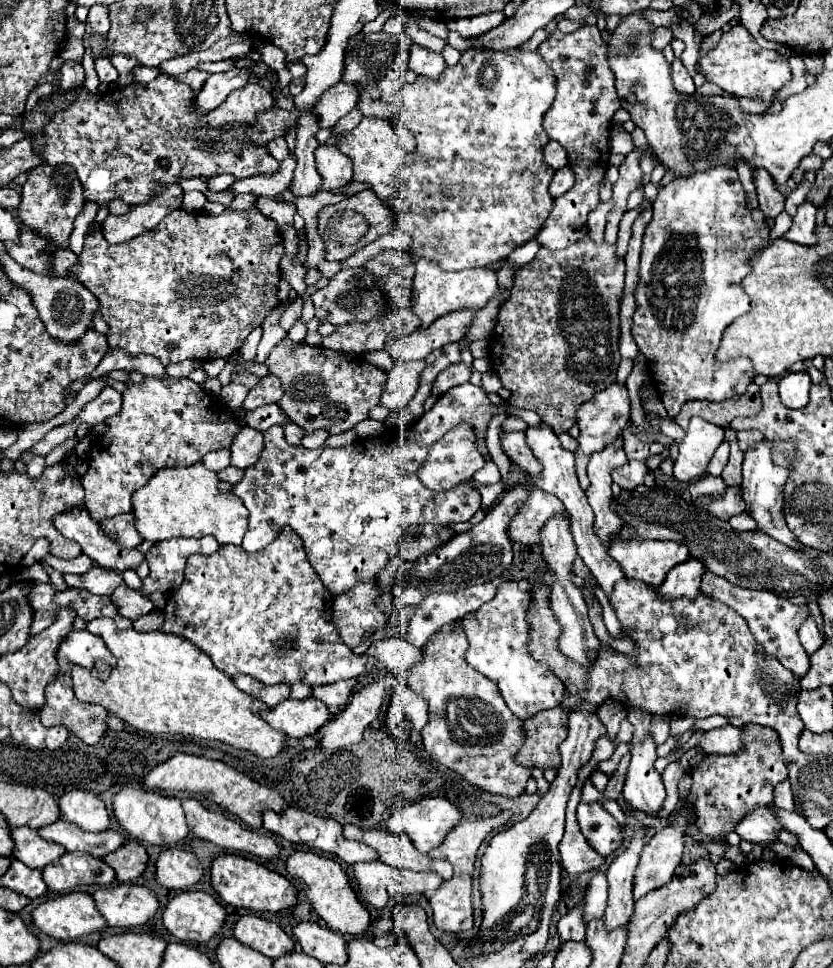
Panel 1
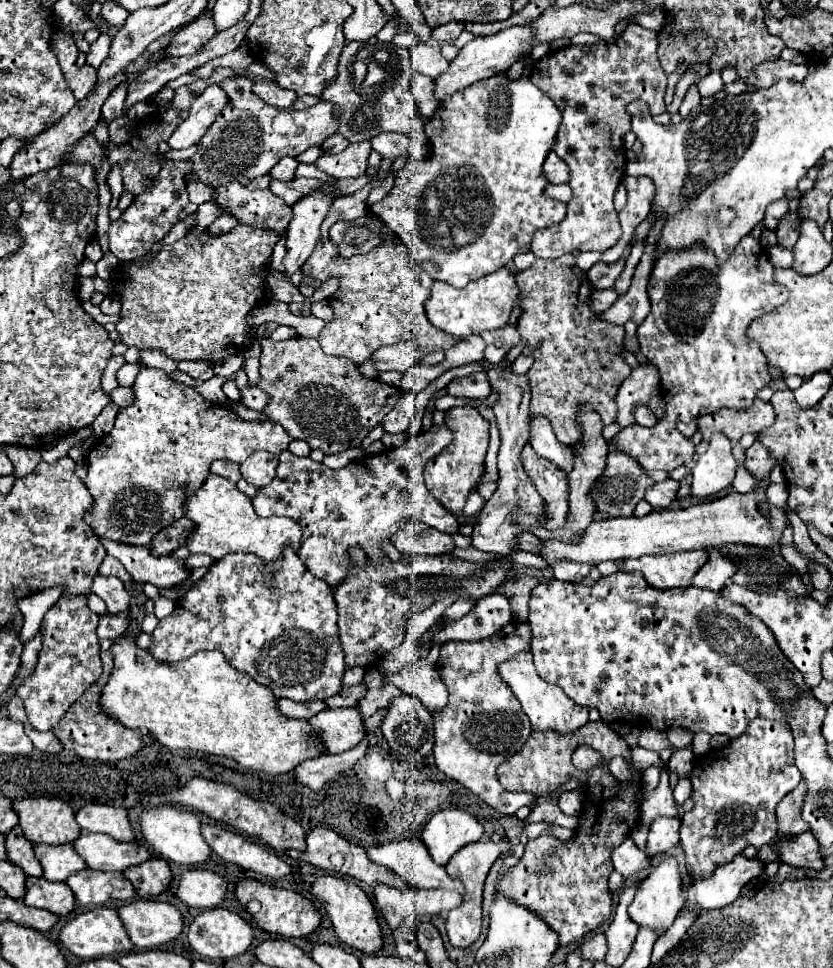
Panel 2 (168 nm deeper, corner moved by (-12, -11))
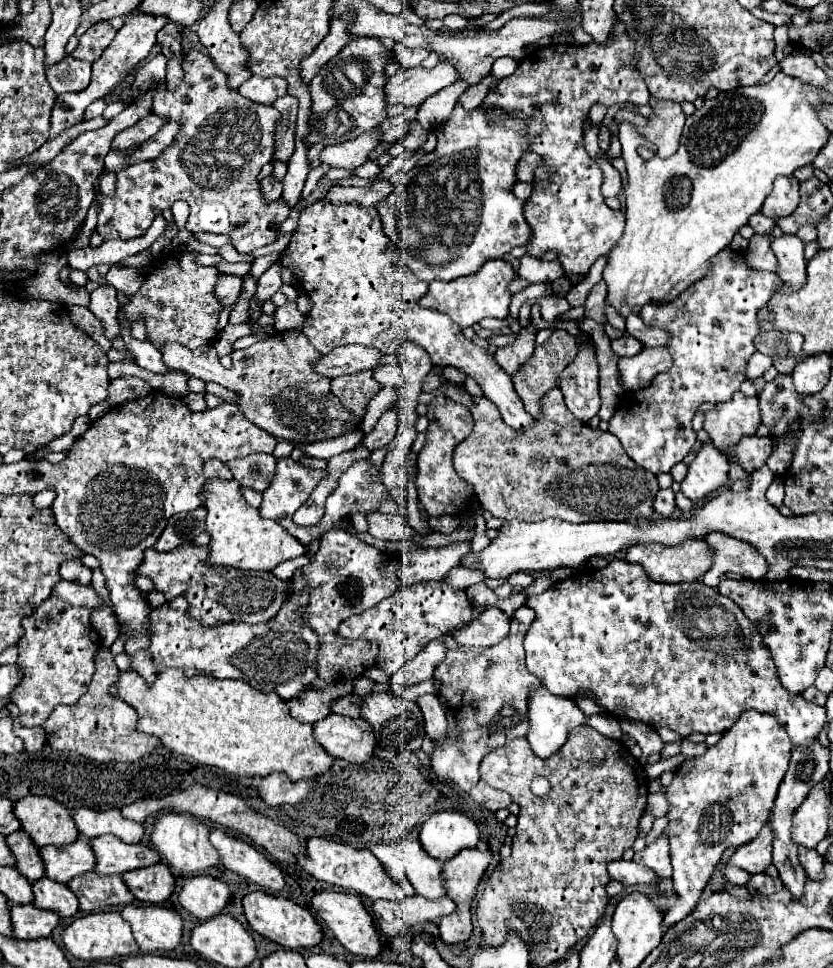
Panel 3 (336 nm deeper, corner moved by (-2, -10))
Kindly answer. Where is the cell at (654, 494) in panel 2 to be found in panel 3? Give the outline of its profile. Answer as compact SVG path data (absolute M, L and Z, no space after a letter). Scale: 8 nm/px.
M671 488L657 492L657 496L653 500L653 510L665 518L671 516L671 512L675 510L675 494Z

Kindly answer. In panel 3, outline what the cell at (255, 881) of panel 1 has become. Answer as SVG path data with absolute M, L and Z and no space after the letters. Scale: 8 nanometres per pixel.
M251 892L243 898L243 912L245 912L249 926L257 934L281 944L283 948L289 948L289 950L309 948L309 946L319 944L319 940L321 940L321 928L315 922L315 918L309 914L309 910L295 904L289 898L271 896L271 894L265 894L265 892Z

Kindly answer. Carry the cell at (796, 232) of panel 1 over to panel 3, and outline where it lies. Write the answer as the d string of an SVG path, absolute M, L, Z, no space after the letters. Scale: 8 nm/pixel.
M783 234L779 238L773 238L771 242L771 250L777 256L779 268L777 274L785 284L791 284L793 290L799 290L799 286L805 284L807 278L807 260L803 256L805 244L793 236L793 234Z

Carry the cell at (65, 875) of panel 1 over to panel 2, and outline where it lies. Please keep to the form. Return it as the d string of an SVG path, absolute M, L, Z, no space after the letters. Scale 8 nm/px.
M83 869L67 879L67 885L75 893L77 905L81 907L101 907L111 901L131 901L137 897L133 885L123 873L105 873Z

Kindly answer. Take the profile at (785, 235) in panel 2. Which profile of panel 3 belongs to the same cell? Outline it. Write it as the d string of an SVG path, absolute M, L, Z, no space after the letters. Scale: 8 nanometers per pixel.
M755 234L749 240L749 250L745 252L745 260L749 262L751 268L775 272L777 260L775 260L775 254L771 250L771 236L769 234Z

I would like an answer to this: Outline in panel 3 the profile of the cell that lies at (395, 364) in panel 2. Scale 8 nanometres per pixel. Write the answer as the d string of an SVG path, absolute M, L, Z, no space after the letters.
M349 344L349 346L339 346L333 350L333 354L327 354L317 362L315 370L319 374L325 374L327 378L337 378L343 374L355 374L361 370L373 370L379 360L381 352L377 348L369 346L359 346L359 344Z

